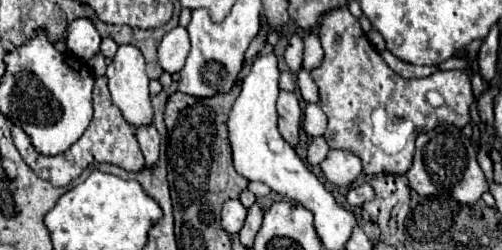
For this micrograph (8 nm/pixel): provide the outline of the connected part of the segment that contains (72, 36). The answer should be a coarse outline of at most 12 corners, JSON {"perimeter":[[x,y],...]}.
{"perimeter":[[89,18],[67,28],[69,56],[89,62],[101,36]]}

